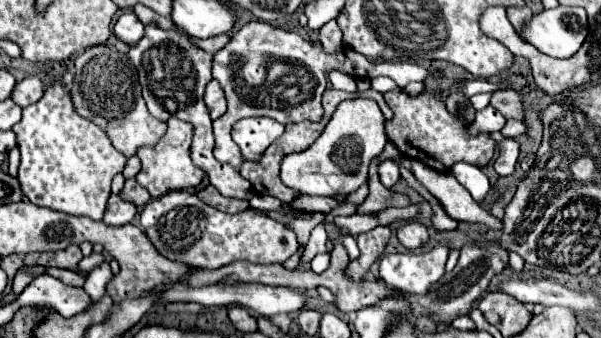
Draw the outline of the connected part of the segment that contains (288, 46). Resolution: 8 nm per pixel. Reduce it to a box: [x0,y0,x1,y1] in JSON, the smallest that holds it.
[212,21,428,169]

